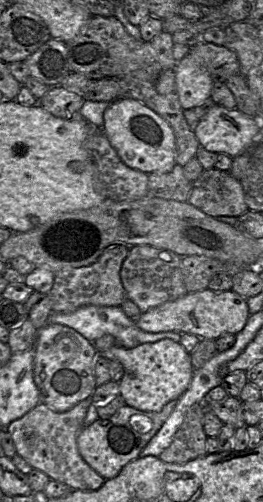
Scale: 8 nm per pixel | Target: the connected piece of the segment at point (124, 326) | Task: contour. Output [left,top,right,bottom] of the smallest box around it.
[49,305,183,348]

